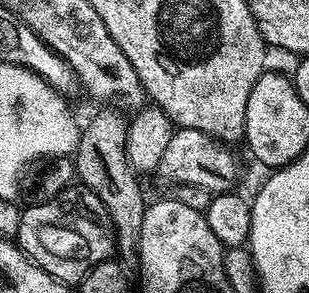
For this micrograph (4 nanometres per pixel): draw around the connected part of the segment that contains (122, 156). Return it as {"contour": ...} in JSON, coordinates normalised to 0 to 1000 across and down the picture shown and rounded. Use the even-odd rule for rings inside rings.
{"contour":[[[320,386],[294,427],[265,444],[249,512],[236,526],[246,608],[259,628],[301,652],[340,693],[369,768],[375,860],[388,894],[411,911],[440,908],[450,884],[456,765],[476,679],[450,638],[447,601],[414,556],[401,488],[411,427],[379,392]]]}

